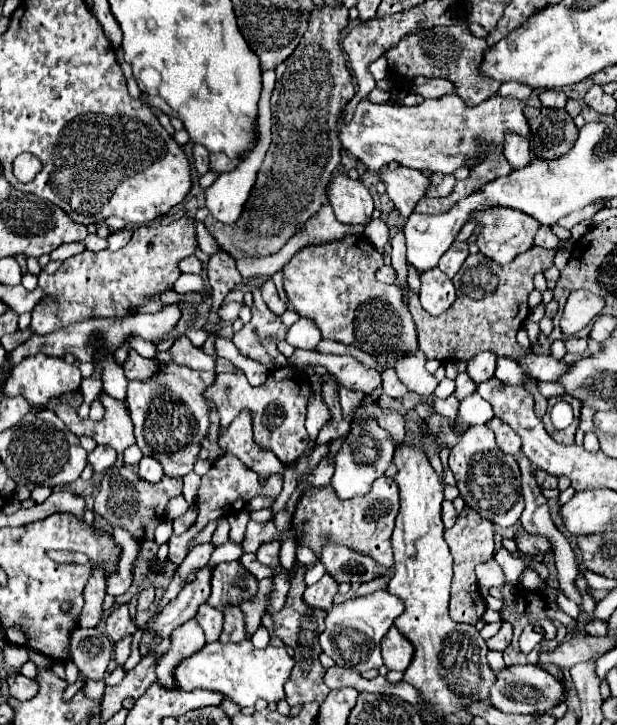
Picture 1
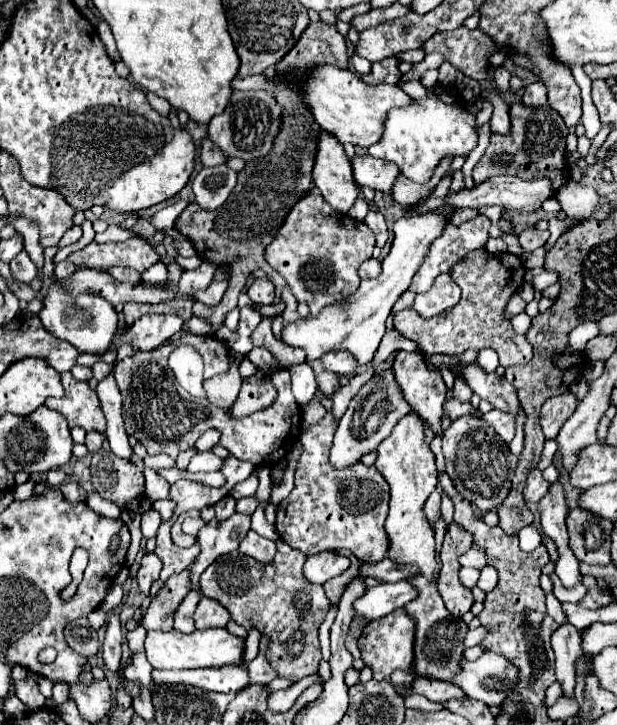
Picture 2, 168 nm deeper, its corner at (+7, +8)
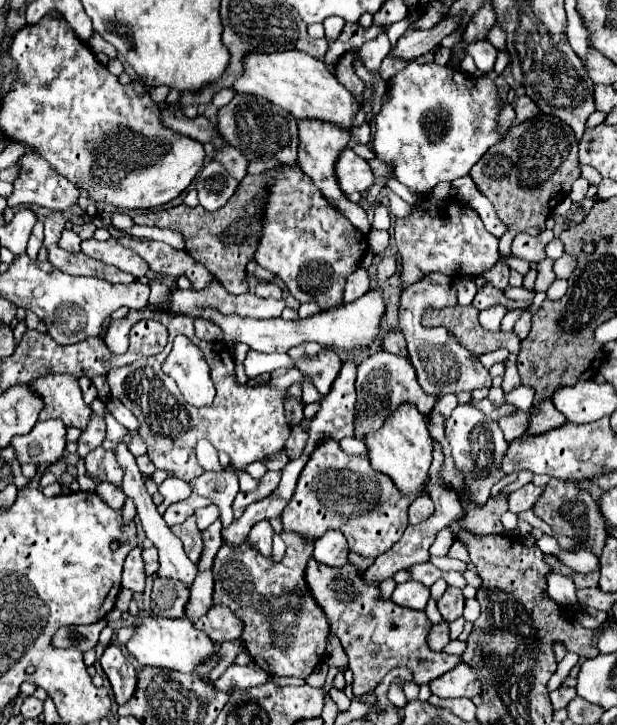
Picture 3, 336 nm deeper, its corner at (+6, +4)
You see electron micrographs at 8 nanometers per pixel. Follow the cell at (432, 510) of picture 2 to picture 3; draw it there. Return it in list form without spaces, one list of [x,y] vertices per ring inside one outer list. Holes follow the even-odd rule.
[[[422,494],[422,496],[418,496],[410,504],[410,508],[408,508],[408,520],[410,520],[410,524],[418,524],[418,522],[430,518],[432,512],[434,512],[434,504],[432,504],[430,494]]]

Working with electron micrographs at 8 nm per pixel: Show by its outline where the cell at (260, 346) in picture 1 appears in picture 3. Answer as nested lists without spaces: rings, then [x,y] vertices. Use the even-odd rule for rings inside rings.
[[[202,439],[197,442],[195,446],[196,458],[198,458],[198,464],[204,468],[204,470],[214,470],[214,472],[220,472],[222,466],[218,462],[218,452],[212,448],[212,444]]]

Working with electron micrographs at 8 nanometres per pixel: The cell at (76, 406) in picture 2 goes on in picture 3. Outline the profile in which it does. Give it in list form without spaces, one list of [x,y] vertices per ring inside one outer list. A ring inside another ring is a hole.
[[[48,374],[44,378],[32,380],[32,388],[44,398],[44,410],[40,420],[60,418],[66,426],[84,430],[90,422],[92,410],[82,398],[78,380],[70,374]]]

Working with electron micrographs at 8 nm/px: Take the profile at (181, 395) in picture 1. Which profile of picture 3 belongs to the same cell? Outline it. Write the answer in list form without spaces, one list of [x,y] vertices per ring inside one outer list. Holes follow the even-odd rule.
[[[158,314],[158,316],[162,316],[162,324],[170,330],[172,336],[186,334],[194,344],[198,344],[200,350],[204,350],[204,358],[208,360],[208,366],[212,366],[216,398],[212,406],[206,408],[194,408],[186,404],[184,398],[176,392],[172,378],[162,374],[160,366],[162,360],[166,358],[164,352],[134,364],[126,364],[122,368],[114,368],[106,374],[112,396],[118,398],[128,410],[132,410],[134,416],[140,420],[140,424],[144,424],[144,442],[148,446],[148,456],[152,458],[154,466],[170,470],[186,482],[200,476],[204,468],[196,462],[196,458],[192,468],[194,446],[200,438],[212,440],[214,448],[218,452],[226,452],[230,456],[230,464],[238,470],[244,470],[248,464],[264,460],[284,450],[284,444],[290,436],[290,426],[284,414],[282,392],[266,384],[260,386],[238,384],[234,374],[234,358],[226,342],[200,340],[194,334],[194,318],[170,316],[170,314]]]

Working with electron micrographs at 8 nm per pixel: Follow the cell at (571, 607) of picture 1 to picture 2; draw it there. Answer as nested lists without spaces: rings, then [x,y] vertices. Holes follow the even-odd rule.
[[[549,574],[549,578],[551,578],[551,582],[553,582],[553,594],[555,594],[555,598],[559,600],[559,602],[579,602],[585,594],[587,594],[587,588],[583,586],[583,584],[577,584],[577,586],[573,586],[573,588],[565,588],[563,584],[561,584],[561,580],[557,578],[557,574]]]

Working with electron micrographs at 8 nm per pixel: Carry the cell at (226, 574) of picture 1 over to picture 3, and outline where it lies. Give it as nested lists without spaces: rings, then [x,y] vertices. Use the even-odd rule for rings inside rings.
[[[282,532],[280,536],[286,544],[281,562],[260,556],[250,544],[218,550],[212,566],[214,604],[228,606],[244,622],[240,638],[262,670],[274,676],[306,678],[320,664],[330,622],[314,602],[304,576],[312,544],[302,544],[298,534]]]

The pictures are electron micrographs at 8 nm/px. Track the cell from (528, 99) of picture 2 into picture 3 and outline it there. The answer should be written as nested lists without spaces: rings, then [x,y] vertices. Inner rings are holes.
[[[520,96],[520,98],[516,100],[514,110],[516,110],[516,122],[524,122],[524,120],[528,120],[528,118],[534,118],[534,116],[540,112],[538,106],[536,106],[528,96]]]

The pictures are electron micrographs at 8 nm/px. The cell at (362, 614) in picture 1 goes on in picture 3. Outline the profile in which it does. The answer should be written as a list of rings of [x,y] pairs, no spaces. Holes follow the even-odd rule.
[[[414,580],[398,584],[390,596],[390,600],[394,600],[398,606],[406,606],[412,610],[424,610],[428,598],[430,598],[430,588],[422,586],[420,582],[414,582]]]

